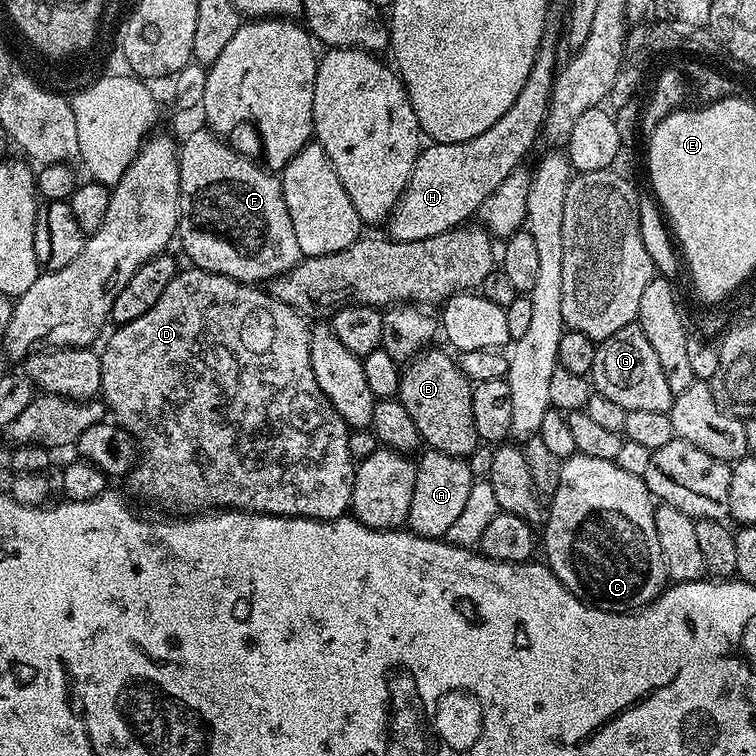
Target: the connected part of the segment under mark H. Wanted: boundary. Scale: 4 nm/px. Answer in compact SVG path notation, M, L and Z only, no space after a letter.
M545 42L534 58L526 86L522 86L518 98L514 98L514 106L510 106L490 130L457 144L429 143L416 159L410 182L386 221L387 235L394 240L414 242L434 238L434 234L448 232L471 221L479 213L482 202L523 165L520 163L524 155L535 146L536 139L541 139L557 75L556 48L551 42Z

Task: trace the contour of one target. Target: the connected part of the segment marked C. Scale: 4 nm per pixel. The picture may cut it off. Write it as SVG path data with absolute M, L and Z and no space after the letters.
M579 454L572 456L569 460L563 461L560 466L560 481L558 482L558 490L551 496L549 506L546 508L546 519L544 524L544 536L542 532L542 556L546 561L552 573L558 578L558 582L562 582L562 586L566 586L566 590L570 590L570 594L574 594L577 598L586 604L593 604L595 608L601 608L607 612L635 612L638 608L644 608L651 600L659 598L661 592L664 591L669 583L668 571L666 570L666 562L662 558L662 546L658 542L658 530L654 527L654 510L656 504L651 492L644 485L642 476L629 474L627 470L622 470L622 466L618 466L615 460L607 460L606 458L590 458L589 456L581 456Z

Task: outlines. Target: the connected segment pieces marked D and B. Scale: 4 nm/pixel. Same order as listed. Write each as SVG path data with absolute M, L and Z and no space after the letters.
M195 266L177 271L176 276L162 290L162 298L134 322L126 322L116 333L103 341L101 360L101 386L103 403L111 419L138 442L138 459L126 477L128 488L148 504L165 508L168 514L199 514L205 510L243 510L263 512L266 516L301 516L307 520L337 520L352 506L356 464L350 458L349 427L338 410L330 406L314 379L314 366L310 366L310 324L296 309L278 302L267 291L251 284L240 284L222 274L203 272Z
M432 351L421 352L401 371L398 398L414 418L420 439L428 448L467 458L482 440L474 418L474 384L453 357L451 360L444 352Z

